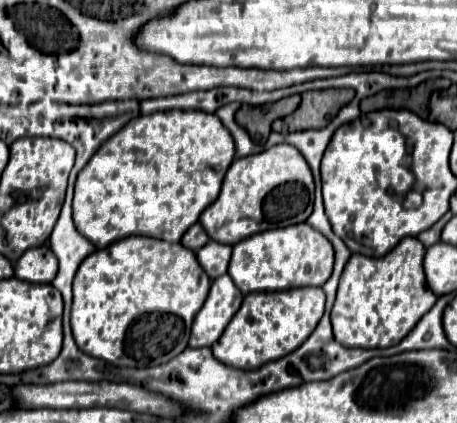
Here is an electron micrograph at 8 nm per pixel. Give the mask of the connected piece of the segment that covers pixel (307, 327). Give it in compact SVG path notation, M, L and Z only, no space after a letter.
M290 288L280 292L252 292L244 296L244 306L236 312L230 326L224 330L220 342L212 346L214 356L240 370L256 370L266 362L280 360L294 352L316 328L324 314L322 288Z

